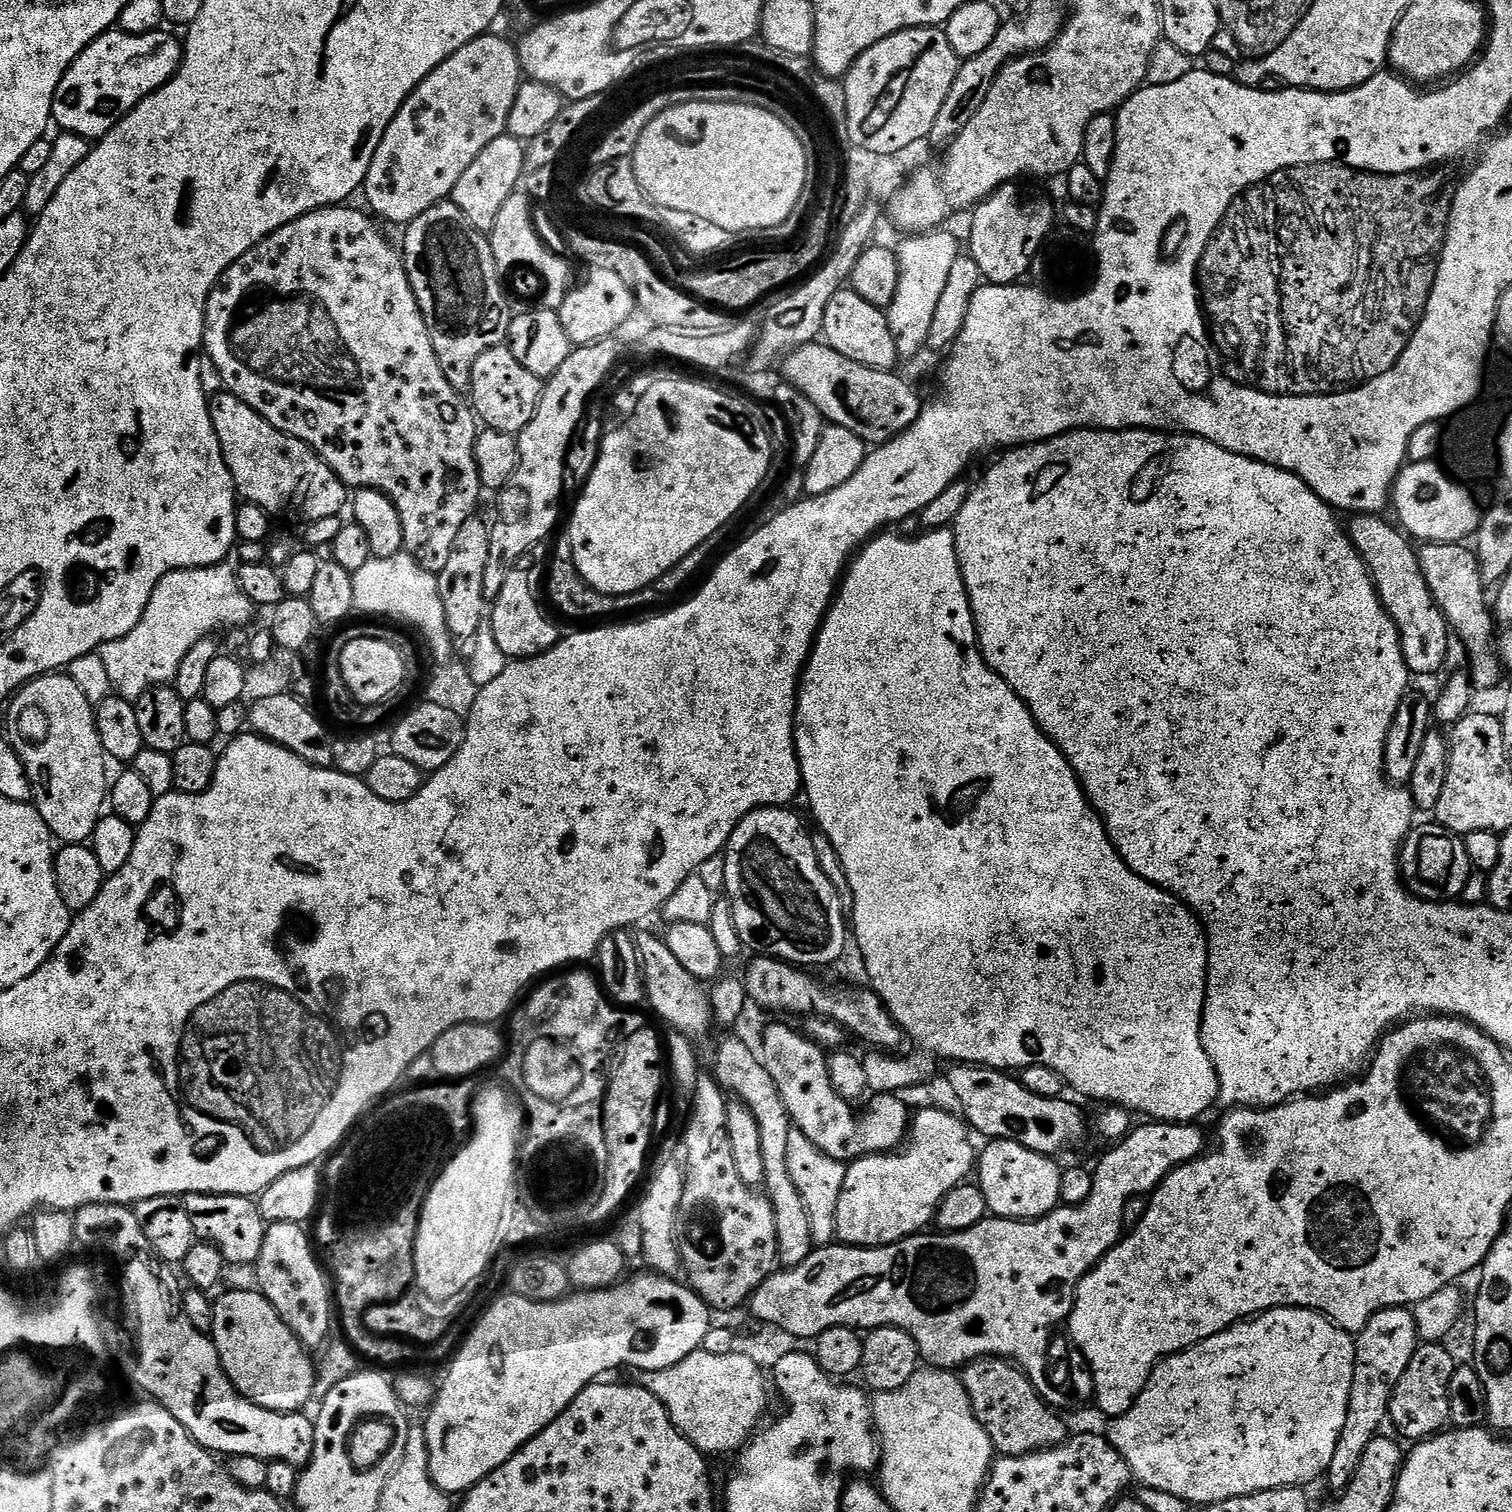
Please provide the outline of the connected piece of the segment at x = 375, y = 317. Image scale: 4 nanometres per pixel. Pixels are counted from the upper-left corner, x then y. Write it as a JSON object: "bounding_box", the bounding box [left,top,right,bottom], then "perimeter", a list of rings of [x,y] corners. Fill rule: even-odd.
{"bounding_box":[203,206,482,574],"perimeter":[[[352,206],[319,208],[316,212],[306,214],[267,236],[261,244],[242,254],[238,262],[229,266],[220,275],[220,281],[212,287],[208,299],[204,315],[203,351],[218,370],[220,383],[227,391],[262,414],[262,418],[266,418],[270,426],[309,444],[349,489],[373,488],[389,496],[402,518],[405,549],[426,570],[439,574],[454,550],[454,542],[462,526],[473,519],[475,512],[472,511],[480,500],[480,492],[482,493],[476,465],[478,420],[465,397],[455,392],[450,382],[446,382],[446,374],[442,374],[438,354],[430,342],[428,327],[410,286],[401,253],[397,249],[395,252],[391,242],[376,229],[377,221],[371,215],[363,216],[358,209],[348,207]]]}

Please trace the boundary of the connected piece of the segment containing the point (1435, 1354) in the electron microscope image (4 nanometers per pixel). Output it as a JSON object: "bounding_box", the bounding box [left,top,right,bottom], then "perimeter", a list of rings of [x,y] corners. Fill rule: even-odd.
{"bounding_box":[1388,1343,1458,1442],"perimeter":[[[1421,1343],[1390,1398],[1388,1420],[1411,1442],[1427,1440],[1449,1427],[1450,1380],[1454,1378],[1458,1361],[1444,1347],[1443,1343]]]}

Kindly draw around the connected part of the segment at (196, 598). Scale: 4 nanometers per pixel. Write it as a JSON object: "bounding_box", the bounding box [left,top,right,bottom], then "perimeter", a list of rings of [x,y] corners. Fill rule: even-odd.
{"bounding_box":[98,562,254,702],"perimeter":[[[225,562],[209,568],[183,568],[177,572],[168,572],[158,582],[138,626],[134,626],[130,634],[114,642],[106,642],[98,649],[102,663],[106,666],[106,674],[110,674],[110,684],[115,695],[134,702],[146,694],[146,690],[171,685],[176,679],[182,658],[186,658],[186,654],[190,654],[198,642],[209,639],[216,634],[212,632],[220,632],[224,627],[240,628],[251,622],[254,611],[252,599],[240,584],[237,569],[230,565]]]}

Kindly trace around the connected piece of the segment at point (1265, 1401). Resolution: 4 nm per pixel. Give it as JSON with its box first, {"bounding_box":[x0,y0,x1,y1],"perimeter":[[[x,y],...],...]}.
{"bounding_box":[1106,1308,1356,1506],"perimeter":[[[1271,1308],[1269,1312],[1261,1312],[1255,1318],[1249,1318],[1240,1321],[1232,1327],[1222,1330],[1218,1334],[1214,1334],[1210,1338],[1206,1338],[1201,1344],[1195,1344],[1193,1348],[1188,1348],[1184,1352],[1176,1352],[1173,1356],[1166,1356],[1156,1369],[1150,1374],[1150,1378],[1146,1382],[1146,1386],[1138,1394],[1138,1398],[1134,1402],[1134,1406],[1130,1406],[1130,1410],[1126,1410],[1126,1414],[1115,1417],[1111,1421],[1112,1424],[1106,1429],[1106,1435],[1109,1442],[1114,1446],[1114,1450],[1118,1450],[1118,1454],[1122,1454],[1122,1458],[1126,1458],[1126,1462],[1130,1466],[1133,1477],[1145,1488],[1153,1488],[1154,1490],[1166,1490],[1166,1494],[1175,1494],[1178,1498],[1185,1500],[1189,1506],[1207,1506],[1217,1504],[1218,1502],[1226,1502],[1230,1498],[1242,1498],[1250,1494],[1258,1494],[1266,1490],[1274,1490],[1275,1488],[1295,1488],[1297,1486],[1309,1486],[1316,1479],[1323,1477],[1330,1466],[1330,1458],[1334,1458],[1334,1450],[1338,1446],[1338,1438],[1342,1438],[1342,1426],[1346,1426],[1346,1414],[1350,1406],[1350,1390],[1354,1386],[1354,1366],[1356,1365],[1356,1341],[1353,1333],[1345,1332],[1343,1328],[1332,1323],[1322,1312],[1313,1312],[1311,1308]]]}

